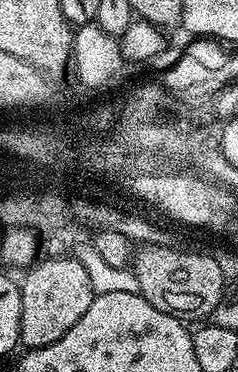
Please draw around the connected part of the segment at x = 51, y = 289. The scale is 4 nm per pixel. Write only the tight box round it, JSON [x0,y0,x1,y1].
[19,254,97,348]

